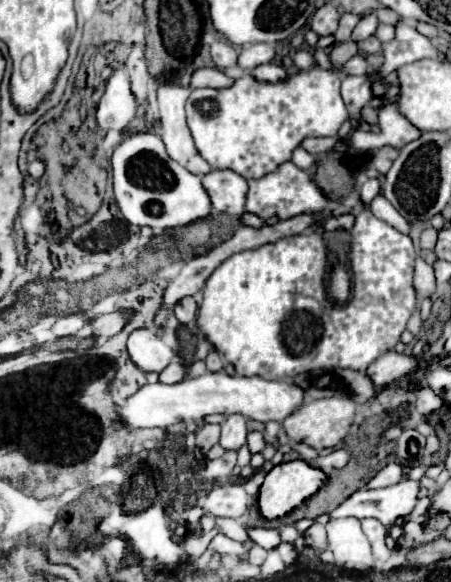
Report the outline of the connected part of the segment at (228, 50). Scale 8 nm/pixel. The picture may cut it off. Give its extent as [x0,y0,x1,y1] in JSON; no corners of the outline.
[211,40,237,70]

